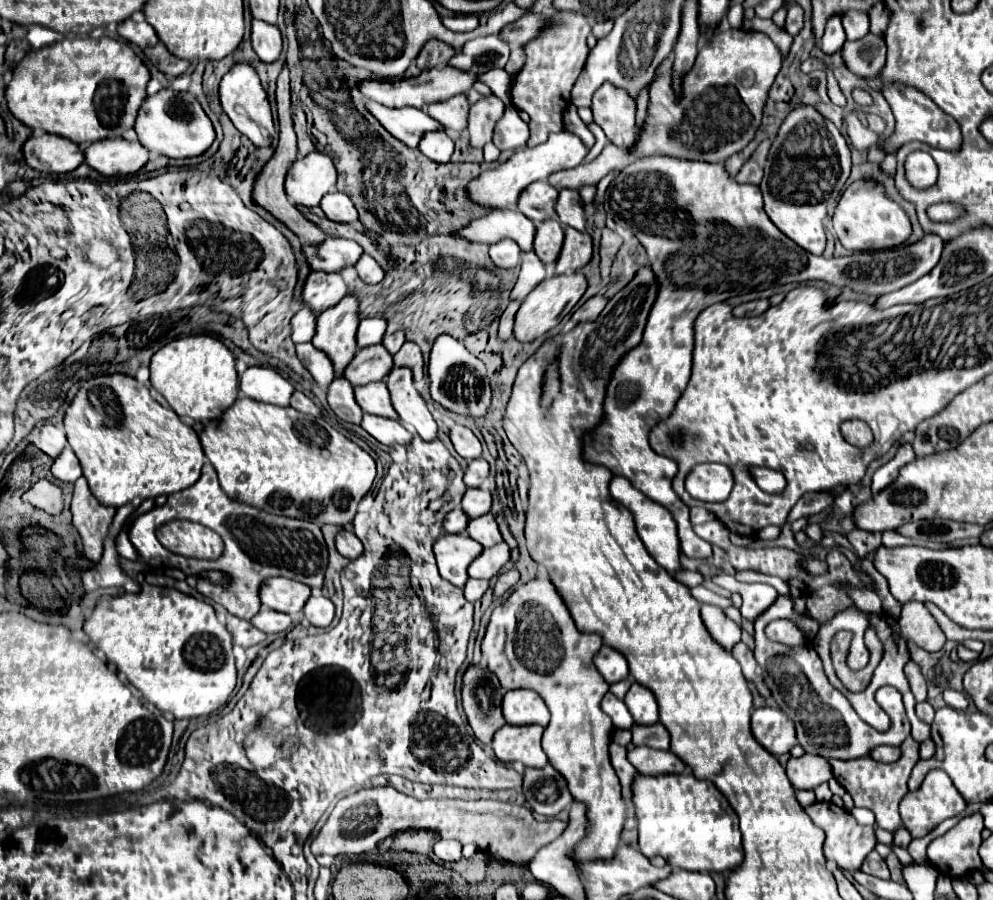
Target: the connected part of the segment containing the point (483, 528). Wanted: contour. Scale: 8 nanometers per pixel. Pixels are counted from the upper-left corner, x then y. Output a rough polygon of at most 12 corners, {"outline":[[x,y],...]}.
{"outline":[[493,513],[475,517],[467,527],[469,537],[483,547],[503,541]]}

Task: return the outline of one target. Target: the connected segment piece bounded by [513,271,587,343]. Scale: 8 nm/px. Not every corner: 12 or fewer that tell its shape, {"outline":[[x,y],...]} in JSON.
{"outline":[[583,273],[543,279],[515,317],[515,337],[529,343],[577,305]]}

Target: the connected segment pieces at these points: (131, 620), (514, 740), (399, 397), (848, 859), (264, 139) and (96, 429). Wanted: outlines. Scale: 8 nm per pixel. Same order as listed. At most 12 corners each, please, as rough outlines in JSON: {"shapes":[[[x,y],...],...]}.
{"shapes":[[[145,583],[97,603],[89,641],[159,711],[237,683],[207,601]],[[503,725],[493,737],[499,761],[543,767],[541,725]],[[393,367],[387,381],[401,423],[425,441],[437,423],[413,387],[411,369]],[[835,803],[805,807],[825,857],[853,873],[875,849],[873,827]],[[235,63],[221,79],[225,113],[257,147],[275,125],[255,67]],[[125,373],[85,381],[65,433],[101,505],[191,487],[195,429]]]}

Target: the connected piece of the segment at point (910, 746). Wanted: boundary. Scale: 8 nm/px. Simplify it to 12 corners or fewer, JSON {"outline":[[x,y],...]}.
{"outline":[[913,737],[897,763],[831,759],[833,775],[877,825],[901,827],[899,801],[919,761]]}

